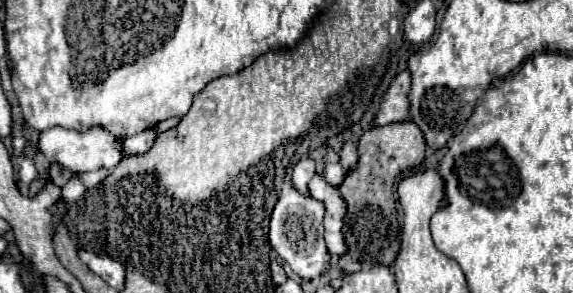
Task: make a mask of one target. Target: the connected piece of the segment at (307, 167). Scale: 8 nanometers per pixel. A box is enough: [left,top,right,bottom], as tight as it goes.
[293,157,315,195]

